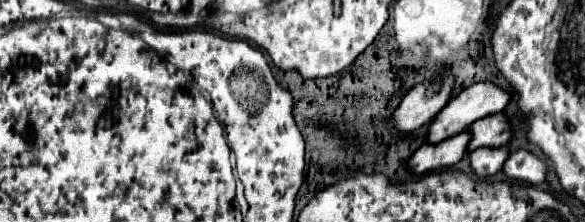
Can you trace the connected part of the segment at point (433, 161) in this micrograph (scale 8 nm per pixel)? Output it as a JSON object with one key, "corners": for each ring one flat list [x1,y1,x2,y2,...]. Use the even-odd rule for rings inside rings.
{"corners":[[463,131,437,145,425,143,423,147,419,147,415,151,415,155,411,155,411,159,407,161,407,169,411,173,425,175,433,169,455,165,467,153,467,139,469,139,469,133]]}

